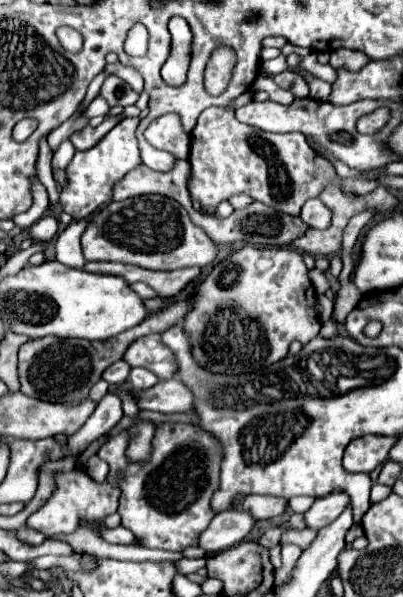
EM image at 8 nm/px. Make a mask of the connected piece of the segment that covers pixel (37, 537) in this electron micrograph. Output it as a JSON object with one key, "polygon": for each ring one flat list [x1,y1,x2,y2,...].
{"polygon":[[26,526,17,530,16,538,33,545,39,545,47,539,41,532,27,528]]}

